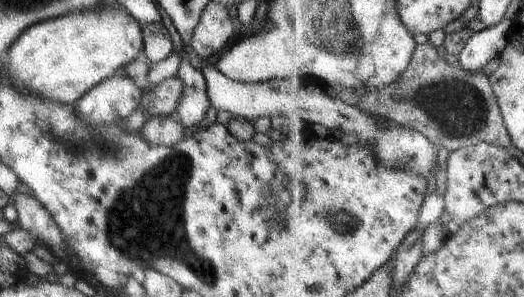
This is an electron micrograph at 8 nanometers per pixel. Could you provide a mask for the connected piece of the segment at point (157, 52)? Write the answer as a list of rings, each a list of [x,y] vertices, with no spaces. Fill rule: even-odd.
[[[162,22],[140,24],[143,33],[143,53],[151,63],[159,63],[173,53],[173,42]]]

